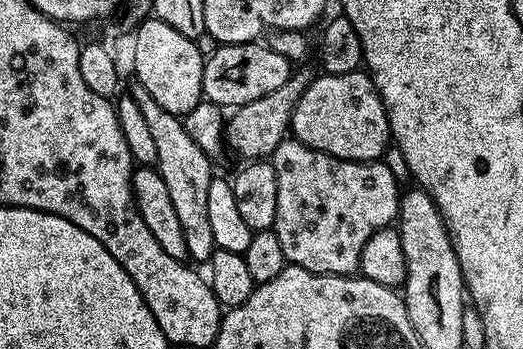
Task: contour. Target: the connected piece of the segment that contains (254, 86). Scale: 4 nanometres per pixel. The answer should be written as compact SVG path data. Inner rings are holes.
M260 41L240 42L234 46L221 44L214 54L205 58L201 92L204 101L213 102L222 108L236 108L251 100L259 100L259 96L267 96L267 92L275 92L288 80L290 73L291 63L279 56L279 52L275 52L268 44L262 44Z

